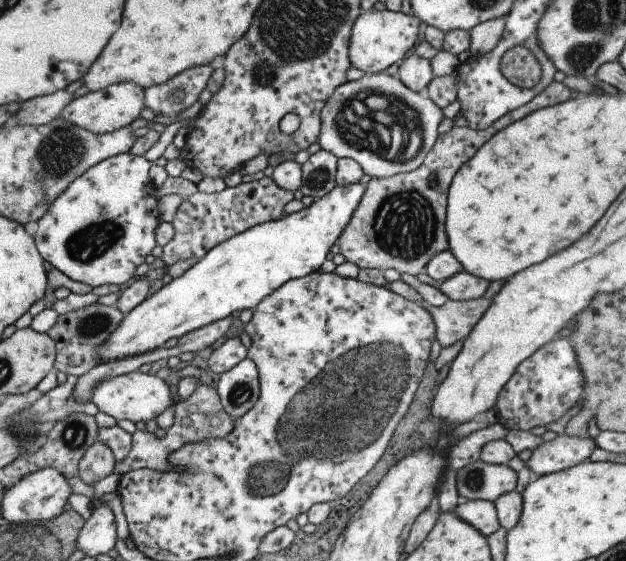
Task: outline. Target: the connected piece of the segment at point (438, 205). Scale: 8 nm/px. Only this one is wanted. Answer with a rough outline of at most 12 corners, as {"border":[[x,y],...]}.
{"border":[[551,81],[483,130],[438,134],[415,170],[370,178],[339,254],[423,272],[448,249],[455,172],[499,129],[571,92]]}

